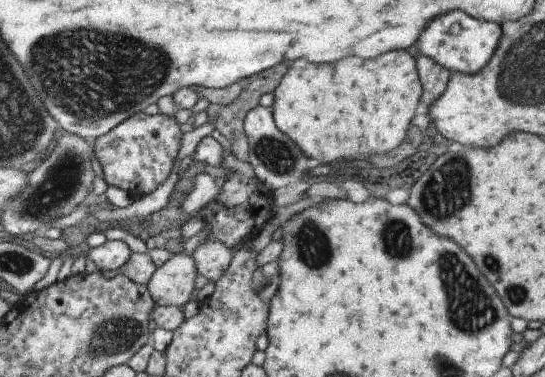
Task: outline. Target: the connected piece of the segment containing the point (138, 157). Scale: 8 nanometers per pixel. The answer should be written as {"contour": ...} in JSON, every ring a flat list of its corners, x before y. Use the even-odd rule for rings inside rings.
{"contour":[[138,112,91,141,105,183,127,191,132,197,142,197,158,188,169,175,178,153,182,132,176,124,174,117,167,118,160,113,147,116,144,112]]}

